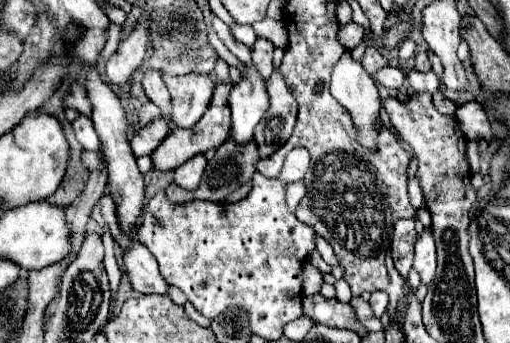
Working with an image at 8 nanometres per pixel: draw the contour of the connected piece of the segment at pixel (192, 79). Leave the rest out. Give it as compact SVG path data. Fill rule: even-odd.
M165 73L163 83L173 101L173 123L177 127L193 127L211 101L215 87L213 79L203 73L187 73L183 77L171 77Z

